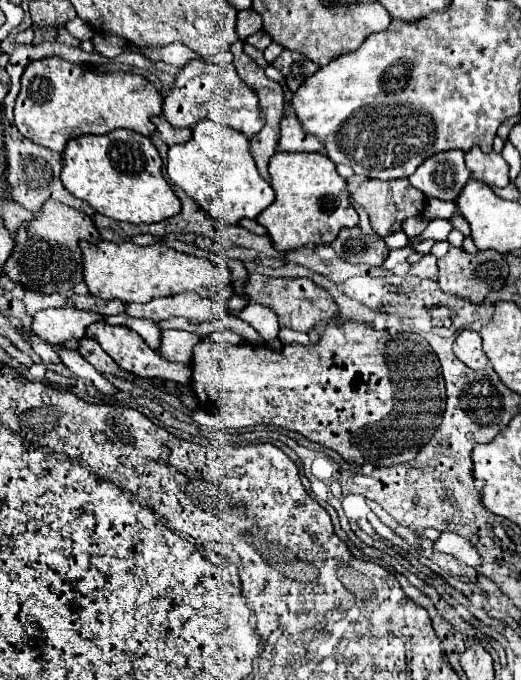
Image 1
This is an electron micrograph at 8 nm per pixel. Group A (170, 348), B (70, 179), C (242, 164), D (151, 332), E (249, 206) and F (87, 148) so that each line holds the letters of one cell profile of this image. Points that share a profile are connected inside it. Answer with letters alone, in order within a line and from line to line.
A
B F
C E
D

